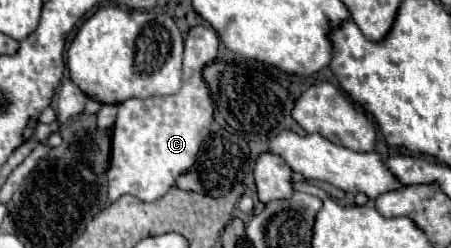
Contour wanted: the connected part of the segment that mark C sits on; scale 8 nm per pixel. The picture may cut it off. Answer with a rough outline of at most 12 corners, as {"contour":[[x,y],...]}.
{"contour":[[213,28],[185,40],[183,90],[119,104],[107,204],[153,202],[193,166],[213,104]]}

